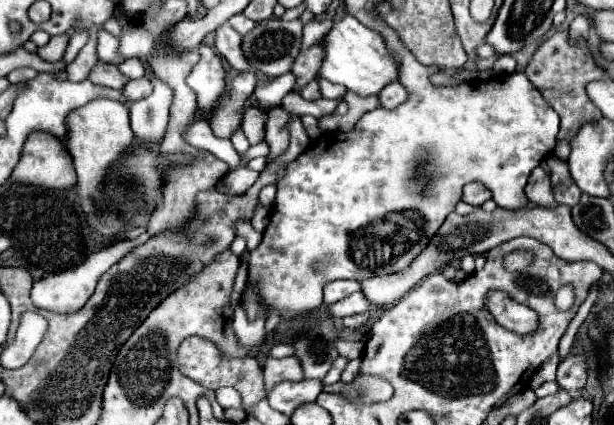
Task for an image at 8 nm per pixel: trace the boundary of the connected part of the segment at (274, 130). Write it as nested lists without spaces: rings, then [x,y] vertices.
[[[282,106],[268,110],[268,120],[266,120],[266,142],[270,144],[270,156],[268,160],[280,156],[288,144],[290,144],[290,130],[288,122],[292,120],[294,114],[284,110]]]

